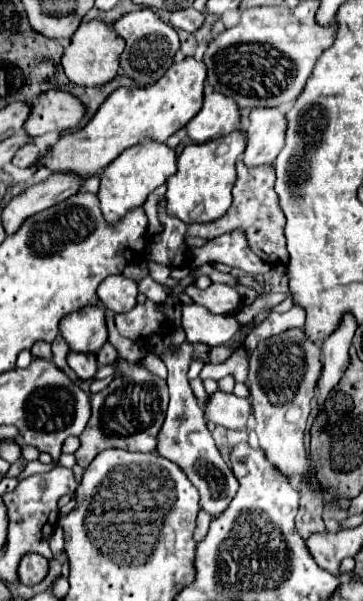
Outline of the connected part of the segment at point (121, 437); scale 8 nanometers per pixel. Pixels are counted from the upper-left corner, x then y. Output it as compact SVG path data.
M118 359L118 371L122 377L114 379L100 393L90 393L92 415L88 419L86 429L80 435L80 447L74 453L76 463L86 469L92 459L106 449L126 449L126 451L156 451L156 437L166 417L168 407L168 387L166 381L154 377L146 369Z

